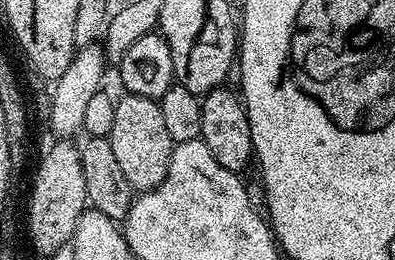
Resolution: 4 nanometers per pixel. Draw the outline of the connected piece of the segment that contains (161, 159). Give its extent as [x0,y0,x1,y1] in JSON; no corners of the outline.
[110,93,173,192]

